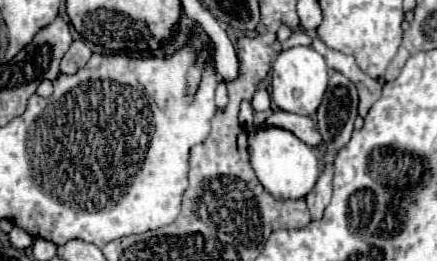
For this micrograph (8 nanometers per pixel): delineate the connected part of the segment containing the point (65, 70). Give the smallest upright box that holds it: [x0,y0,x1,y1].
[60,40,92,74]

